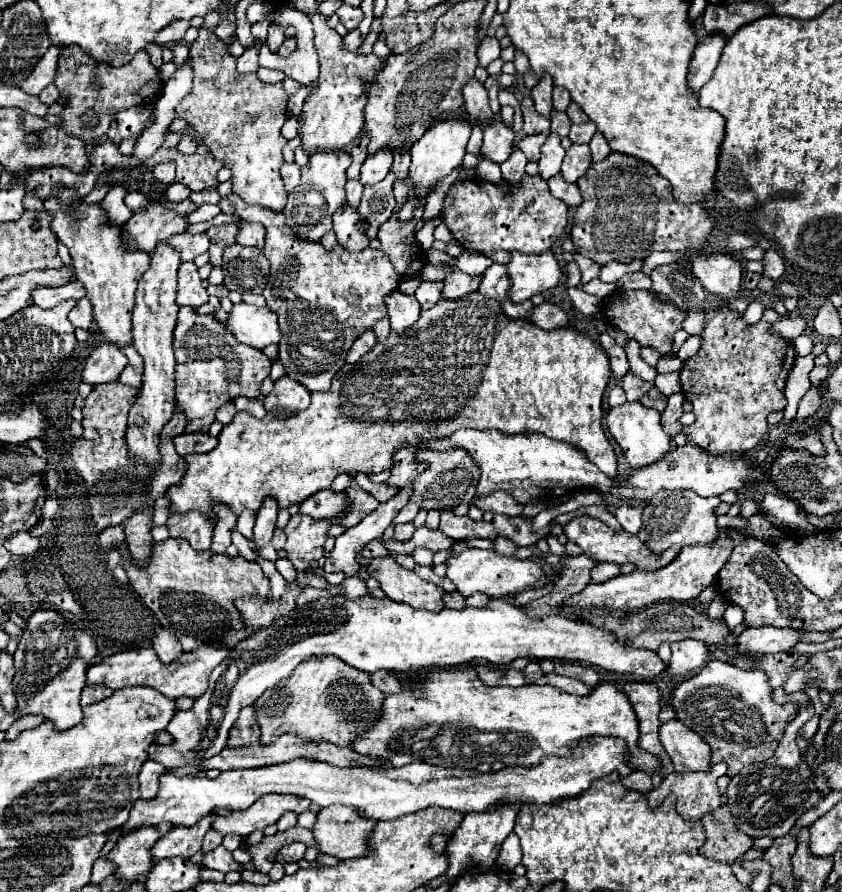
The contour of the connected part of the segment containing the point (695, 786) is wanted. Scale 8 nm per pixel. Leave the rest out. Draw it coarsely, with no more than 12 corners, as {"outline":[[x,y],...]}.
{"outline":[[726,763],[708,773],[672,773],[654,791],[650,807],[668,793],[684,819],[702,819],[720,805],[716,781]]}

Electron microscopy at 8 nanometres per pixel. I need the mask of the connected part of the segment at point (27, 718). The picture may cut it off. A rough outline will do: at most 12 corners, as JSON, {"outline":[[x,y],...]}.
{"outline":[[24,715],[6,731],[6,739],[14,739],[22,731],[38,727],[44,715]]}

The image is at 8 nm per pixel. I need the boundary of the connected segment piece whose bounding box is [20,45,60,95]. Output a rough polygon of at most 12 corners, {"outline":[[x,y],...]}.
{"outline":[[50,45],[28,79],[20,85],[30,95],[56,77],[58,45]]}

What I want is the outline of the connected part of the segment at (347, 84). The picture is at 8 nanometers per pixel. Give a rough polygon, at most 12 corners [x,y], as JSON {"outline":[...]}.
{"outline":[[310,17],[320,61],[302,147],[344,149],[364,127],[368,85],[386,63],[342,49]]}

